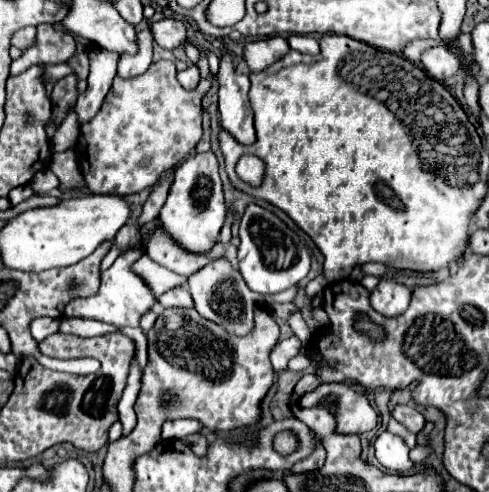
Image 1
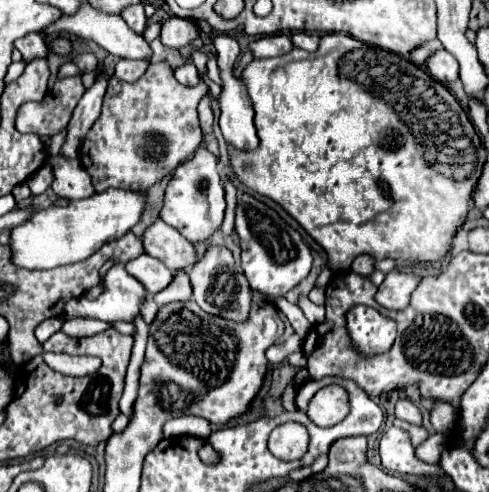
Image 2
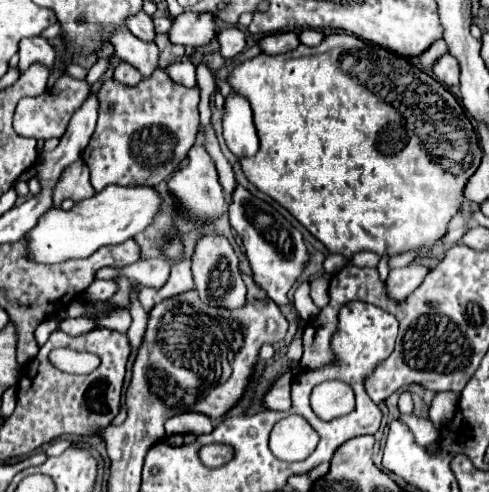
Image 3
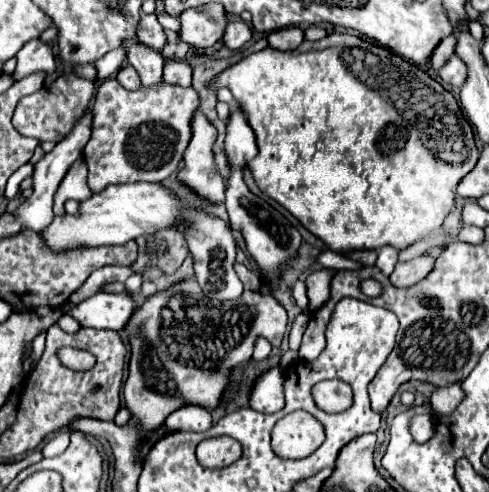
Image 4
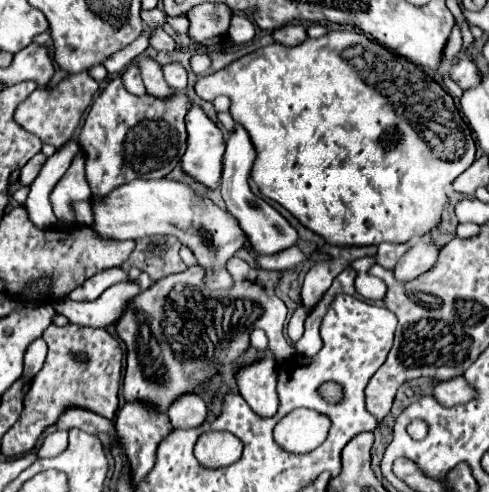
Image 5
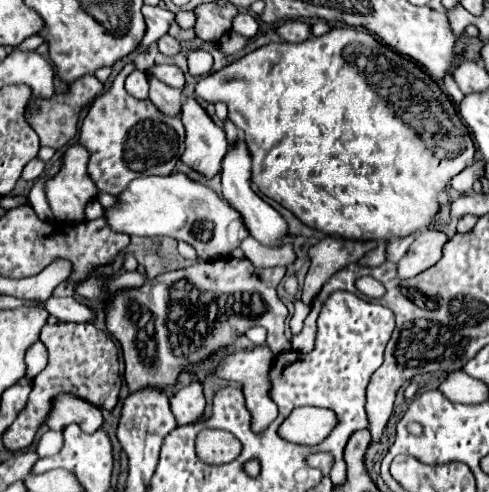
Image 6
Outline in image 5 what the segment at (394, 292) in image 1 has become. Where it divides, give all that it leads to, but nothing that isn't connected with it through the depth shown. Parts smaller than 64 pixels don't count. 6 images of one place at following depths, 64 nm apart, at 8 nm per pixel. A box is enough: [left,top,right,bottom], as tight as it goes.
[394,234,440,282]

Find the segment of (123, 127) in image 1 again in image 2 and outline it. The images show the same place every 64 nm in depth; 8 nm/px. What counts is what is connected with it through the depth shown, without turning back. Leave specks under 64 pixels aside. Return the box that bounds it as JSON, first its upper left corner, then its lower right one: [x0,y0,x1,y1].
[80,62,208,192]

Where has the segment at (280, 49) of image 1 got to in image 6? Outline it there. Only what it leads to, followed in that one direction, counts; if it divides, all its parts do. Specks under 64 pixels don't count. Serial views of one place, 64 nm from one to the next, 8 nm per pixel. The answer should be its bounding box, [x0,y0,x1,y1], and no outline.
[278,20,312,42]

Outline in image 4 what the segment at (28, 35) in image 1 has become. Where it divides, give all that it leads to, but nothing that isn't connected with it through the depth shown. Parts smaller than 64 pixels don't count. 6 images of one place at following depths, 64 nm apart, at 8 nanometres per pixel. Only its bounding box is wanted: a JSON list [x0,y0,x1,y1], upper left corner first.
[12,40,54,80]

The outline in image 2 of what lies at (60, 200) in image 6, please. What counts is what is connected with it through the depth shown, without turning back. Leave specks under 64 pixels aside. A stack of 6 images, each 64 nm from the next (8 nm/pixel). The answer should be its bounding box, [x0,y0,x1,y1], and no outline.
[52,158,94,200]

